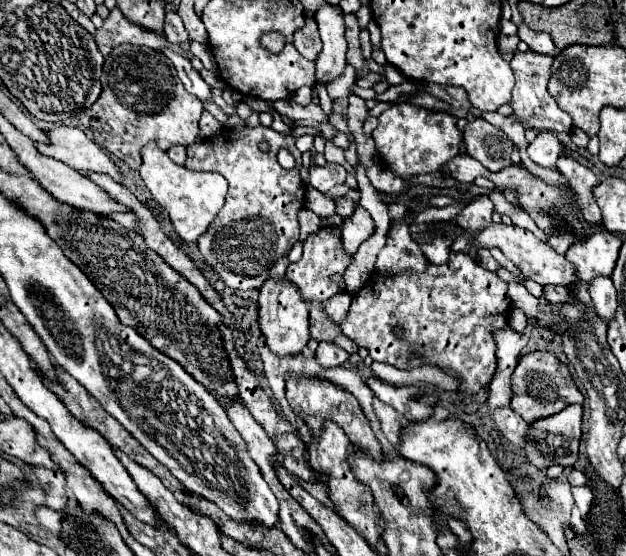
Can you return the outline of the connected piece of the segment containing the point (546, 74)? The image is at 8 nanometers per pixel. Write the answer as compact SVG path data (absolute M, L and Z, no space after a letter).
M532 50L526 52L514 52L512 60L510 60L510 68L516 76L516 84L512 90L512 98L510 98L510 108L514 110L514 118L518 118L526 128L534 128L534 130L552 130L552 132L570 132L572 126L572 116L564 110L560 110L560 106L556 106L556 100L548 94L548 78L550 78L550 68L552 68L554 58L552 56L544 56Z

